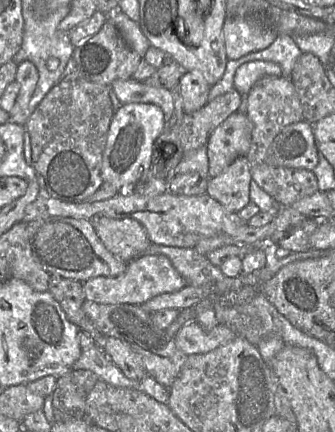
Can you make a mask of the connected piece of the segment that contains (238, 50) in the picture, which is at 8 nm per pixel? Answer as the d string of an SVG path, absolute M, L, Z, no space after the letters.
M227 16L223 24L223 39L228 60L262 50L268 47L276 36L276 32L266 26L258 16Z

